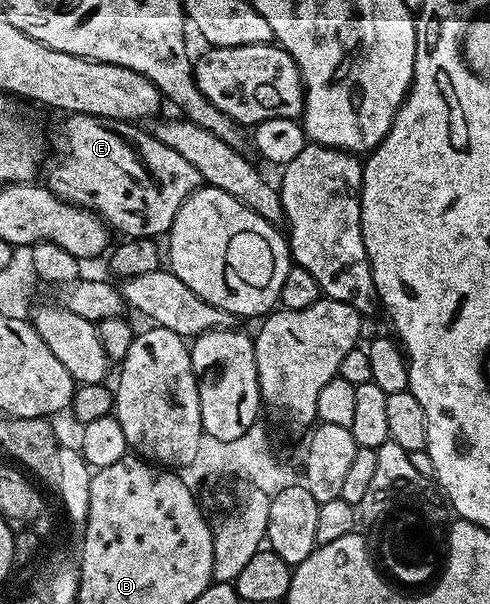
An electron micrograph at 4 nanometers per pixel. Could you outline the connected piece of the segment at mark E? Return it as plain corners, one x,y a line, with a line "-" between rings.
71,114
64,120
66,122
57,134
61,142
61,154
49,166
49,189
64,202
76,202
87,210
95,211
126,239
156,239
157,234
168,235
181,205
202,185
199,172
195,172
193,165
183,160
175,148
159,144
159,140
155,140
148,129
140,130
140,125
114,118
96,118
90,114

